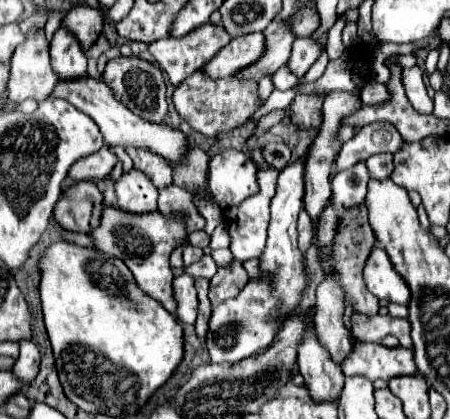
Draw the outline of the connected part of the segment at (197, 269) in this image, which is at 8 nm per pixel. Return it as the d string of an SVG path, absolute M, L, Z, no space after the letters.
M204 255L198 262L189 267L184 267L184 272L194 278L211 279L217 271L217 265L211 255Z

